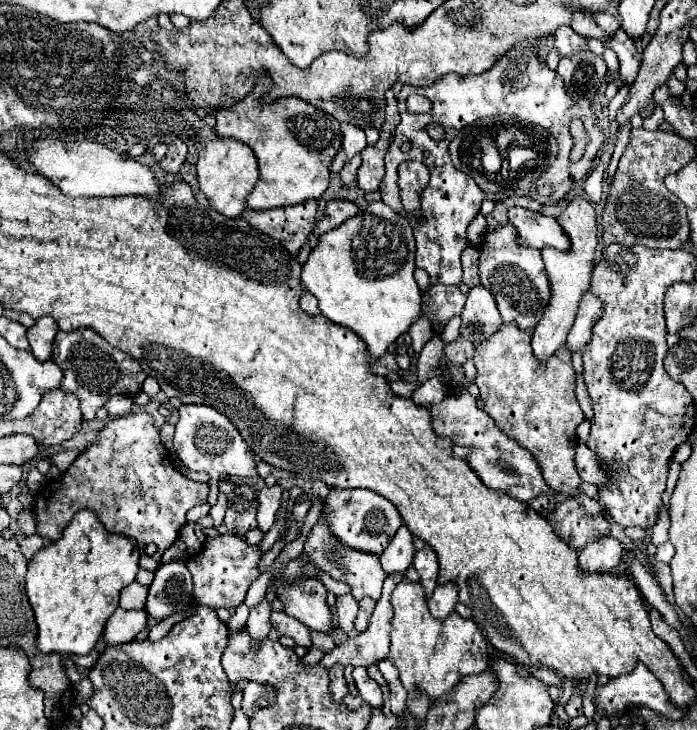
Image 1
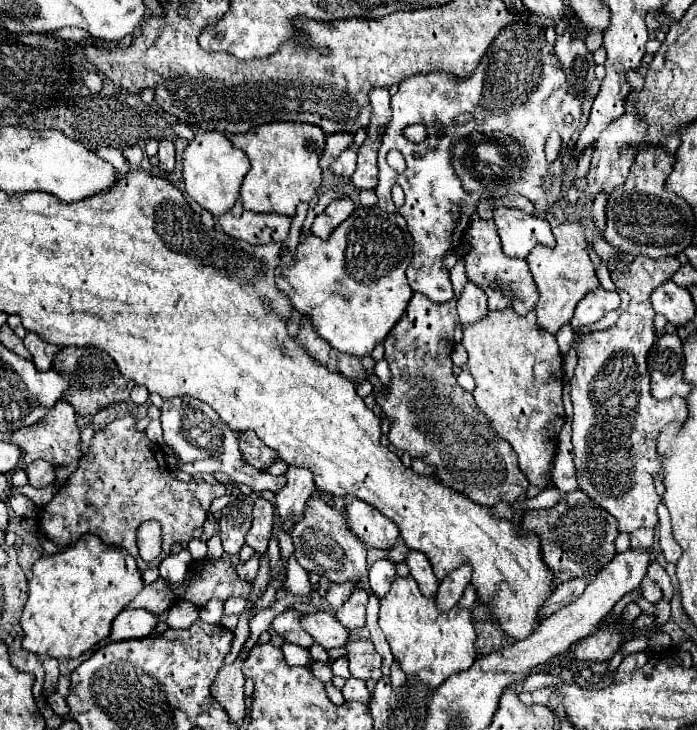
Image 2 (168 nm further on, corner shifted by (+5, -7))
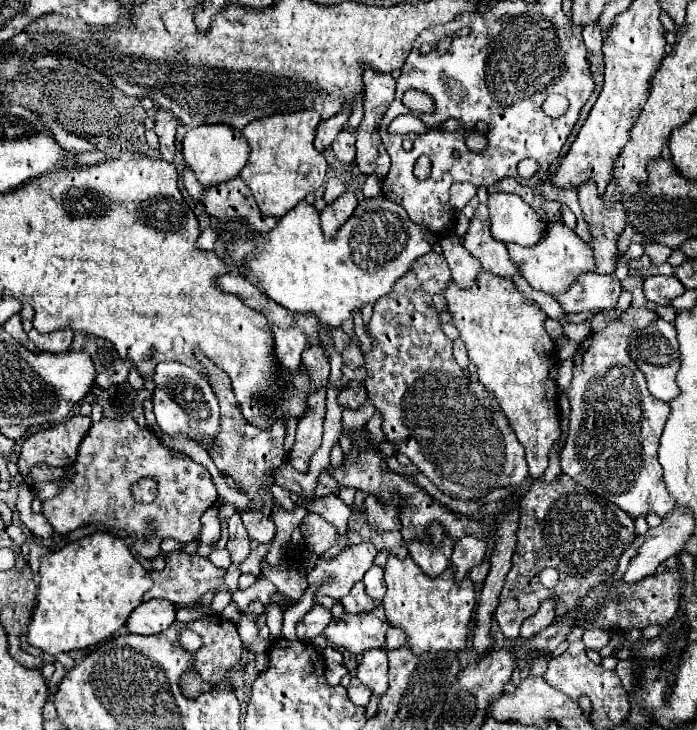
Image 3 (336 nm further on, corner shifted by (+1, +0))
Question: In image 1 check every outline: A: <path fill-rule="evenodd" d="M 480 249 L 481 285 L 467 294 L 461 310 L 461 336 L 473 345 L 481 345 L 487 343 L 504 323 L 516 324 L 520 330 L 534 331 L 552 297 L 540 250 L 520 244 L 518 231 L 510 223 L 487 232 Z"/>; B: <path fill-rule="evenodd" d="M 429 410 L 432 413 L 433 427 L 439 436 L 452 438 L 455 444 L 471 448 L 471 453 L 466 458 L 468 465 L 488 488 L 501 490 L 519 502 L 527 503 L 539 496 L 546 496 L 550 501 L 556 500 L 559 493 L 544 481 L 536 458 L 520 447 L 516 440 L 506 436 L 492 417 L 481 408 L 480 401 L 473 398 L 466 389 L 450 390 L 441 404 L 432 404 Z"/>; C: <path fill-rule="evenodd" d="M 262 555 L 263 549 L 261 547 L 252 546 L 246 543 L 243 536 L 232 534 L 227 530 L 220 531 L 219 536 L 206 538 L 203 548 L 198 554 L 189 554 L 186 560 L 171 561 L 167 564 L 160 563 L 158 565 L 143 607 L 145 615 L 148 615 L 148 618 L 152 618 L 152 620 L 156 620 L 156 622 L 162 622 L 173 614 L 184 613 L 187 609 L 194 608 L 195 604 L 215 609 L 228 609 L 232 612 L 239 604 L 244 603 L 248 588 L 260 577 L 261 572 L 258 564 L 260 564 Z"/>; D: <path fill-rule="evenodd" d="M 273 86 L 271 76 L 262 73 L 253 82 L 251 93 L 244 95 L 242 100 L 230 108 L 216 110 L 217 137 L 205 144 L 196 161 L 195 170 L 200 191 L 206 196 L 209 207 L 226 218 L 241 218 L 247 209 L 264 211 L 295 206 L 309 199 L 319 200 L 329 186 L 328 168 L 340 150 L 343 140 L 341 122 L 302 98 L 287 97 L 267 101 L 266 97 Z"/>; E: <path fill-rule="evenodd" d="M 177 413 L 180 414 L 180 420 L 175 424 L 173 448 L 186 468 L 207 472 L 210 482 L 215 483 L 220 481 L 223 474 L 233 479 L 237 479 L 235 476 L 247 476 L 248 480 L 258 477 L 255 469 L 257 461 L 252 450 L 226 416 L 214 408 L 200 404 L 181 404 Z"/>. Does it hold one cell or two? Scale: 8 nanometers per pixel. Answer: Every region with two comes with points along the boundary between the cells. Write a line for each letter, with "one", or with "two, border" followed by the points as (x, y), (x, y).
A: two, border (480, 285), (491, 295), (499, 316), (504, 322)
B: one
C: two, border (186, 560), (187, 570), (193, 582), (192, 597), (195, 603)
D: two, border (217, 137), (237, 139), (245, 143), (257, 159), (259, 177), (247, 196), (247, 208)
E: one

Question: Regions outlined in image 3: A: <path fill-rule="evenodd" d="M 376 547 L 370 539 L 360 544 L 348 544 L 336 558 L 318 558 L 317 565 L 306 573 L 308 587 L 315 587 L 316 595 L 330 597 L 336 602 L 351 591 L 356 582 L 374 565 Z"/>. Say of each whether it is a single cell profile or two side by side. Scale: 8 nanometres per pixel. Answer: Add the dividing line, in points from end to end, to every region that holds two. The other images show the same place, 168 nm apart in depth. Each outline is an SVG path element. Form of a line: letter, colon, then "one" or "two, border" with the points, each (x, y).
A: one

